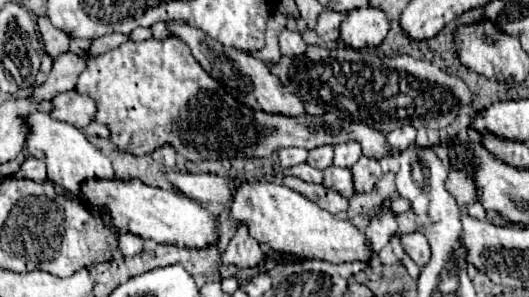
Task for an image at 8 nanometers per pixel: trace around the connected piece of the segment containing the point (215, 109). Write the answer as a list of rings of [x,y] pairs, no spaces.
[[[168,37],[164,41],[148,39],[142,43],[126,41],[106,55],[90,59],[86,71],[78,79],[76,91],[96,99],[96,121],[110,125],[112,143],[120,151],[134,155],[146,155],[156,147],[172,145],[190,161],[270,157],[280,147],[314,149],[346,141],[358,141],[364,155],[372,159],[390,155],[384,133],[372,131],[372,127],[364,123],[346,123],[332,113],[296,119],[264,115],[262,111],[240,105],[202,69],[188,45],[178,37]]]

